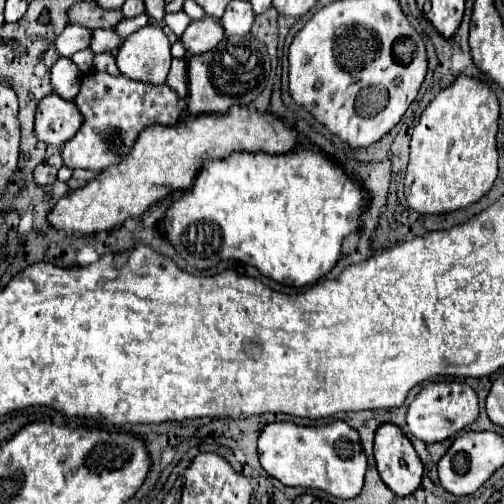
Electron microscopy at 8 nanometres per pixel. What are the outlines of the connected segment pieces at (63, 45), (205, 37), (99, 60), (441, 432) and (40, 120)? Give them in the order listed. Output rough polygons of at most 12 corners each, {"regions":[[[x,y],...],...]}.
{"regions":[[[67,28],[53,40],[59,56],[71,58],[87,48],[89,32]],[[211,18],[191,22],[179,40],[189,56],[209,52],[223,40]],[[109,52],[95,54],[93,70],[119,76]],[[465,382],[427,384],[407,410],[413,436],[433,444],[479,416]],[[55,94],[35,114],[35,136],[61,148],[81,126],[81,114]]]}

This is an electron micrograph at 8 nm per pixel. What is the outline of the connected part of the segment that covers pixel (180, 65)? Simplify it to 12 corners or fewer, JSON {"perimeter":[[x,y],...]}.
{"perimeter":[[173,58],[165,84],[187,96],[187,66]]}

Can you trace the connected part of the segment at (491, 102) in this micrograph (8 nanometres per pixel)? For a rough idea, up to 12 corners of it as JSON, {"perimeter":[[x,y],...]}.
{"perimeter":[[459,76],[411,138],[419,214],[475,204],[497,180],[499,102]]}

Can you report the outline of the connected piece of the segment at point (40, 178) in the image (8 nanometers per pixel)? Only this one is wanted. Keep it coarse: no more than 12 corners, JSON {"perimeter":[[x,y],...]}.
{"perimeter":[[47,162],[35,168],[37,186],[49,186],[57,180],[57,170]]}

